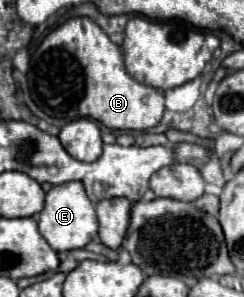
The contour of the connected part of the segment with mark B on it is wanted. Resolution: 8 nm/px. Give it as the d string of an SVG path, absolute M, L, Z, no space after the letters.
M70 18L42 40L32 54L28 84L38 108L54 118L76 120L84 116L112 130L148 130L164 114L164 94L136 82L126 72L120 48L90 18Z

